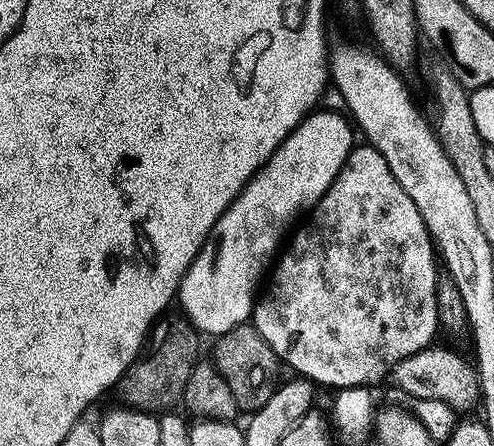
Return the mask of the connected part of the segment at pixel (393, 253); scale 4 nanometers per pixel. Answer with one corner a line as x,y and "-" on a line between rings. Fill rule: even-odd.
356,145
351,148
349,157
343,168
337,173
333,185
329,185
329,189
321,197
321,201
310,212
307,221
308,223
299,232
296,230
290,236
289,242
282,248
281,254
274,264
273,274
270,276
270,279
272,278
271,291
265,292
266,290
264,290
258,296
253,308
253,325
257,329
257,333
261,333
261,337
265,337
265,341
269,341
269,349
273,349
275,356
286,366
288,363
295,370
292,372
296,376
310,379
320,388
342,389
367,387
372,385
371,383
377,382
378,379
385,379
398,363
405,361
405,357
432,346
434,339
431,338
434,337
435,331
440,330
439,314
437,313
439,271
437,266
435,267
437,251
433,246
431,234
427,231
426,223
422,219
421,213
418,212
417,205
413,203
413,198
409,197
408,193
405,193
405,189
398,184
396,177
390,172
389,165
386,164
385,157
378,152
377,148
370,145

